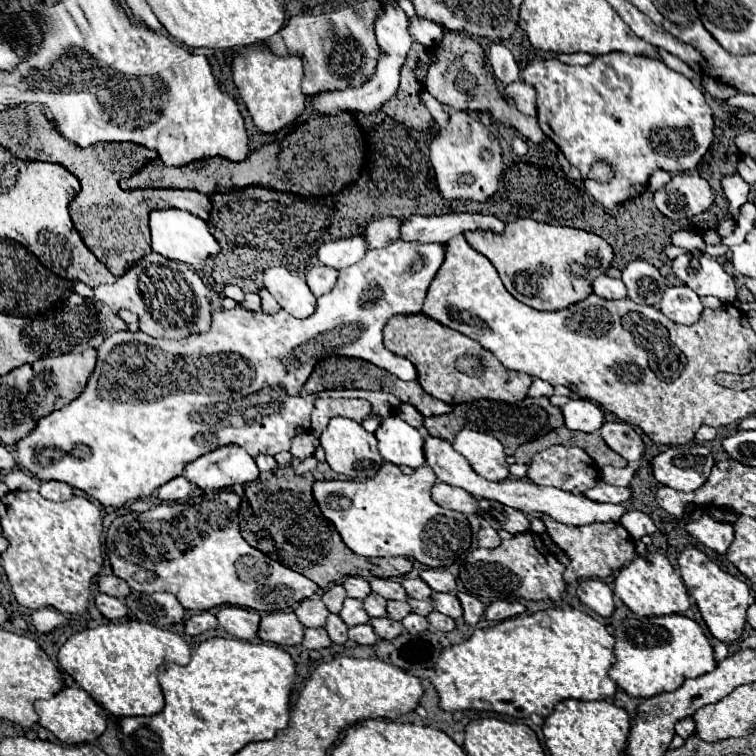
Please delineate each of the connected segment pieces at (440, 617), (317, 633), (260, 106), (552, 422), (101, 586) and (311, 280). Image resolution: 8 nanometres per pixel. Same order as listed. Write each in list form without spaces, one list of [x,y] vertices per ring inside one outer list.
[[[430,612],[428,616],[428,622],[430,622],[430,626],[434,628],[434,630],[442,630],[442,632],[450,632],[450,630],[454,630],[456,628],[456,624],[454,624],[454,620],[450,618],[450,616],[444,616],[444,614],[440,614],[440,612]]]
[[[304,628],[304,640],[302,644],[306,648],[312,648],[312,650],[320,650],[320,648],[326,648],[330,646],[330,638],[326,634],[324,628]]]
[[[252,44],[242,48],[232,62],[232,76],[238,88],[238,94],[248,108],[254,126],[264,134],[276,134],[282,128],[290,126],[306,106],[306,96],[300,92],[302,82],[302,62],[298,56],[276,56],[266,44]]]
[[[526,396],[522,402],[512,404],[512,406],[504,404],[504,402],[494,402],[494,400],[476,400],[476,402],[454,406],[454,410],[450,414],[424,418],[424,428],[430,434],[446,438],[448,442],[454,442],[456,432],[462,430],[462,428],[470,428],[470,430],[476,430],[476,432],[490,434],[490,436],[494,436],[502,442],[508,456],[512,456],[520,444],[536,440],[536,438],[548,434],[550,430],[554,430],[562,424],[564,422],[560,418],[558,406],[552,406],[548,402],[548,398],[530,398],[530,396]]]
[[[98,576],[96,578],[96,586],[100,592],[108,594],[108,596],[116,596],[116,598],[126,598],[130,594],[130,588],[124,580],[120,580],[118,576]]]
[[[314,266],[306,274],[306,284],[310,286],[314,296],[322,296],[322,294],[328,294],[334,288],[336,278],[338,278],[336,270],[328,270],[328,266]]]

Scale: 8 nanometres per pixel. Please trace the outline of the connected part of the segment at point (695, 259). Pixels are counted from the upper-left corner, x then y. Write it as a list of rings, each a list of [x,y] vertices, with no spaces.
[[[680,254],[674,260],[674,274],[698,296],[716,296],[724,304],[736,300],[734,278],[708,254]]]

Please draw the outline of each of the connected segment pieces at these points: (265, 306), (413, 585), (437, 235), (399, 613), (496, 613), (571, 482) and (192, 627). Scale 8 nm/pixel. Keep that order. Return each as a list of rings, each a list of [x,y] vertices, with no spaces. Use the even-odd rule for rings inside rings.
[[[260,288],[260,290],[258,290],[258,296],[260,296],[260,300],[262,300],[262,310],[264,310],[264,312],[274,314],[274,312],[280,310],[280,304],[272,298],[272,294],[270,294],[266,288]]]
[[[404,578],[400,580],[402,588],[406,590],[408,598],[416,598],[416,600],[424,600],[424,598],[430,598],[432,590],[426,582],[420,582],[420,578]]]
[[[450,212],[440,216],[410,216],[408,220],[402,220],[400,226],[400,238],[404,242],[448,242],[456,234],[464,234],[468,230],[492,230],[500,232],[504,230],[504,222],[496,216],[486,214],[466,214],[466,212]]]
[[[388,600],[388,604],[386,604],[386,612],[388,612],[388,618],[392,618],[392,620],[402,620],[406,614],[412,612],[412,608],[410,608],[408,602]]]
[[[496,600],[492,602],[484,616],[486,620],[492,620],[492,622],[500,622],[500,620],[506,620],[506,618],[512,618],[512,616],[518,616],[522,614],[526,608],[520,604],[520,602],[508,602],[508,600]]]
[[[550,446],[532,458],[528,478],[538,486],[554,486],[572,494],[582,494],[598,482],[598,468],[592,458],[588,458],[588,454],[576,446]]]
[[[196,612],[184,622],[184,626],[186,626],[186,634],[194,636],[194,634],[200,634],[200,632],[218,628],[218,622],[216,622],[216,616],[212,612]]]

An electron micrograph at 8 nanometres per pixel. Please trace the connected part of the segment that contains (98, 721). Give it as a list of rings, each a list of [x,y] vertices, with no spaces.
[[[64,688],[48,700],[36,700],[34,708],[36,714],[40,716],[40,724],[46,730],[50,730],[60,742],[66,744],[94,742],[106,730],[108,722],[108,712],[102,706],[98,706],[82,688]]]

